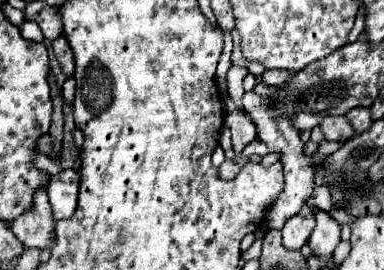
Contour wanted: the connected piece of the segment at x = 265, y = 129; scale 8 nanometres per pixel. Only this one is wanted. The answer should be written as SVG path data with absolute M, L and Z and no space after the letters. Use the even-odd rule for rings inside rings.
M254 90L244 94L244 110L250 114L250 120L256 126L258 140L262 140L268 146L268 152L280 156L280 164L282 164L282 170L284 170L284 190L266 216L268 229L281 230L286 220L297 214L299 209L308 202L308 198L312 196L314 186L316 186L314 184L314 174L316 174L314 168L316 166L312 164L312 158L304 154L304 142L300 140L300 130L294 128L290 116L272 116L270 108L272 108L272 102L262 98Z

